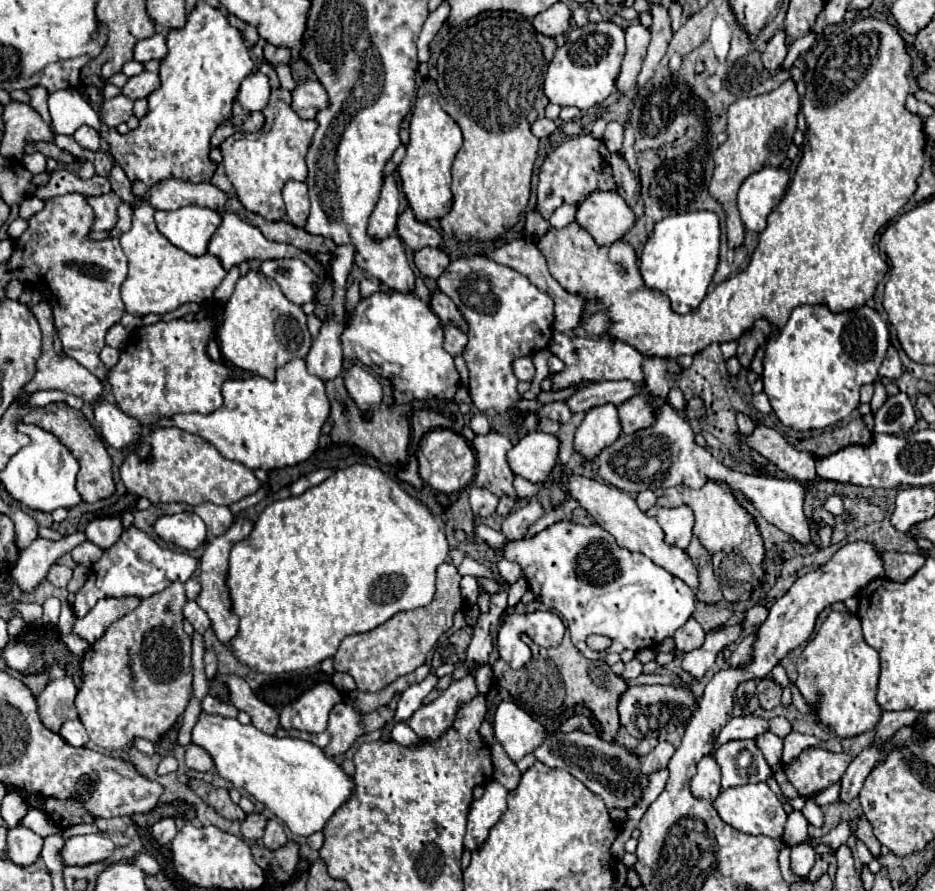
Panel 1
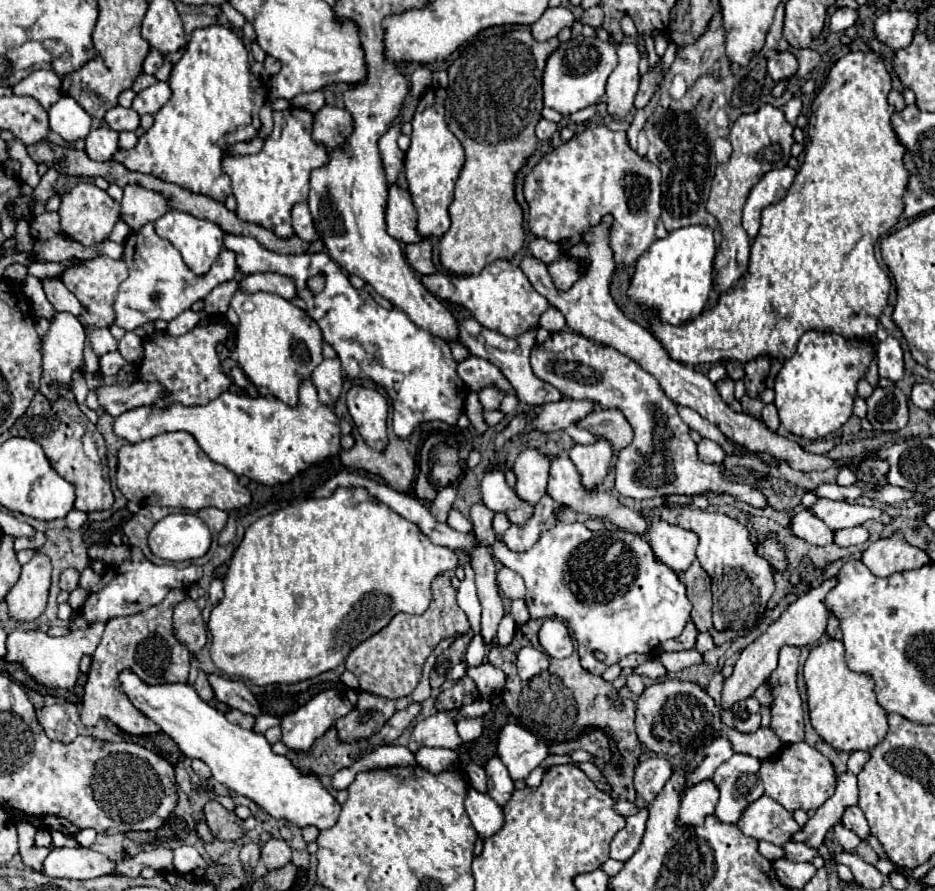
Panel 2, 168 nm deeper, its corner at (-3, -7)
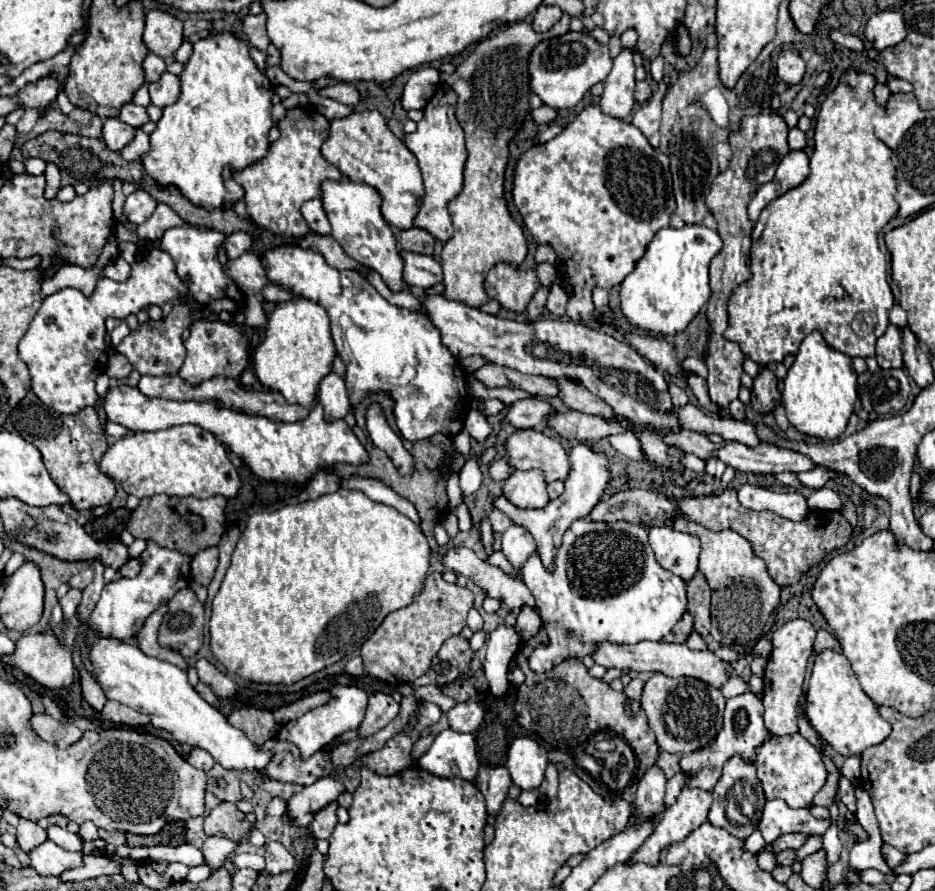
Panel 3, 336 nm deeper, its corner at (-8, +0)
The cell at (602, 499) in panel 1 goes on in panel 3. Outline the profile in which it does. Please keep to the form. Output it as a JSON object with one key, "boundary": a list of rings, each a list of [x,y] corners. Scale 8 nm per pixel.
{"boundary":[[[524,428],[510,434],[504,442],[504,456],[512,470],[540,470],[546,482],[564,480],[570,470],[562,444],[538,428]]]}

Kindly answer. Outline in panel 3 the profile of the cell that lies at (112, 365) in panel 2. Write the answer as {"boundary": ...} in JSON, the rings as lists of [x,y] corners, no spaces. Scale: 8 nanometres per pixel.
{"boundary":[[[176,302],[172,312],[166,318],[148,320],[148,322],[140,324],[114,350],[124,354],[130,360],[130,364],[134,366],[134,370],[138,370],[142,376],[176,376],[186,358],[182,332],[186,326],[192,324],[194,312],[196,312],[196,306],[190,306],[186,302]]]}

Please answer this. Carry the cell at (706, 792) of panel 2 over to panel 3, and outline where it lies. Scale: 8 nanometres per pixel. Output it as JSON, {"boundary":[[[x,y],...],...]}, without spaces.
{"boundary":[[[684,788],[684,790],[680,792],[678,800],[676,800],[670,808],[666,808],[662,820],[654,826],[652,834],[650,834],[650,836],[644,840],[644,844],[630,856],[628,864],[644,862],[644,864],[652,864],[652,866],[656,866],[656,864],[660,862],[660,852],[662,852],[664,848],[668,848],[668,846],[674,844],[674,842],[684,840],[692,830],[696,830],[702,822],[706,822],[710,804],[712,804],[712,794],[710,794],[710,792],[704,792],[704,790],[698,790],[698,788],[694,788],[694,790]]]}

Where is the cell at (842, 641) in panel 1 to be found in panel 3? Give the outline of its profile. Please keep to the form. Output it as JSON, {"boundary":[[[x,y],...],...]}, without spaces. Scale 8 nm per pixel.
{"boundary":[[[824,650],[814,658],[812,676],[806,690],[806,716],[820,738],[840,756],[860,756],[866,748],[890,736],[890,724],[878,714],[878,706],[864,694],[858,678],[844,654]]]}

